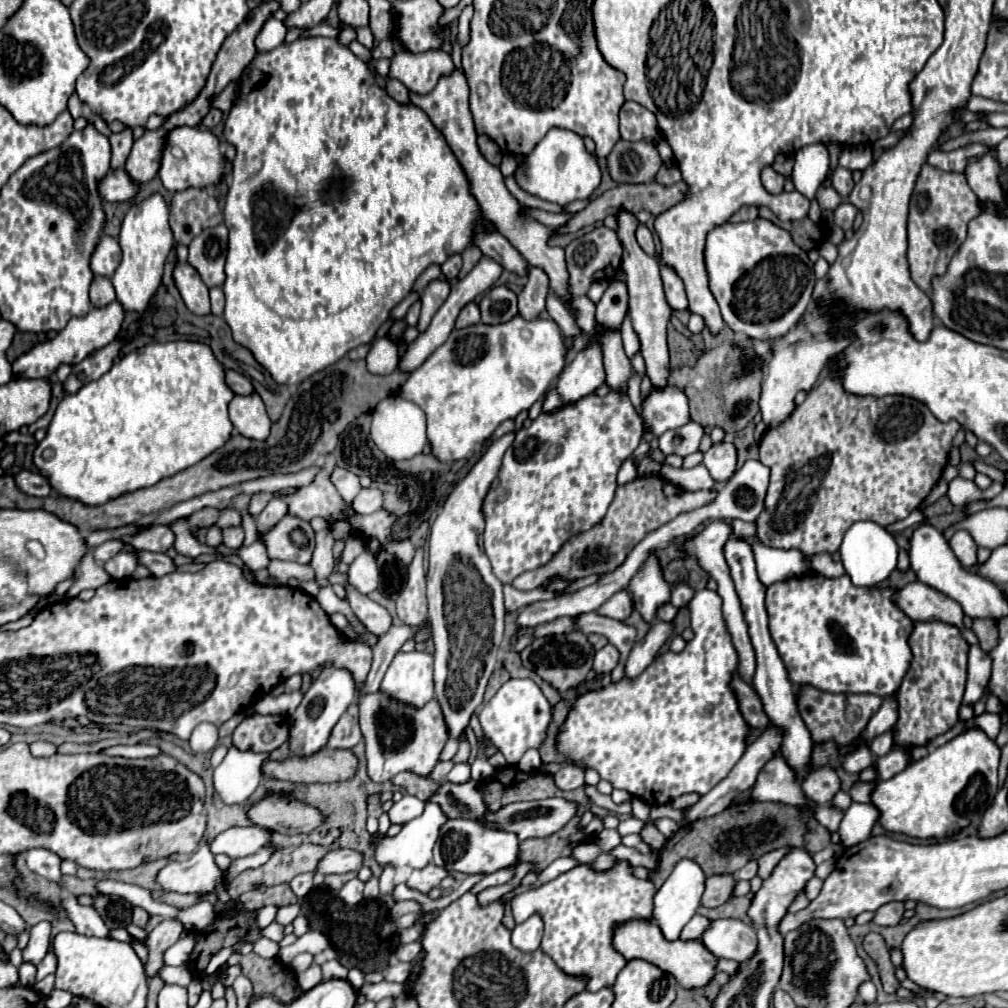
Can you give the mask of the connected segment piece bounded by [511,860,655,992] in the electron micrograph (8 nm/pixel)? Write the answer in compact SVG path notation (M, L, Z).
M619 860L613 870L603 872L603 874L593 872L589 866L577 866L577 868L561 874L559 878L551 880L549 884L545 884L541 888L531 888L527 892L517 894L515 900L511 902L511 906L515 912L515 922L525 922L531 914L543 916L543 920L545 920L545 942L541 942L541 950L545 954L549 954L563 972L573 974L573 976L587 976L589 978L587 990L595 992L603 986L613 986L617 974L627 964L627 960L619 952L615 952L611 946L615 926L619 926L627 920L633 920L633 918L651 918L653 894L655 894L653 882L637 880L635 876L631 876L631 866L623 860Z

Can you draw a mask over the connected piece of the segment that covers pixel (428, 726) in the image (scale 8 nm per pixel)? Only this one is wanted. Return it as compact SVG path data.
M379 690L373 694L361 694L357 704L359 724L365 738L369 778L373 782L387 782L399 772L411 772L419 778L429 778L439 762L445 742L449 740L449 726L443 718L439 702L433 698L423 708L415 708Z

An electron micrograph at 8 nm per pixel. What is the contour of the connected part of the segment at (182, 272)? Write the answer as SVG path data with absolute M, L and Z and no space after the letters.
M179 260L175 262L173 268L173 280L177 290L183 296L185 306L193 314L209 314L209 288L203 284L199 272L191 268L191 264L181 264Z

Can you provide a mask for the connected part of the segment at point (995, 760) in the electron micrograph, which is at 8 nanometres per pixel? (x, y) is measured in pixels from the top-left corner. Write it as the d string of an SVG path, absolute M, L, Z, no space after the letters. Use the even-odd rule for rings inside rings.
M969 728L961 732L893 778L877 782L871 802L881 812L879 824L887 832L915 838L953 836L961 828L975 824L989 808L999 788L999 760L1001 746L983 730Z

